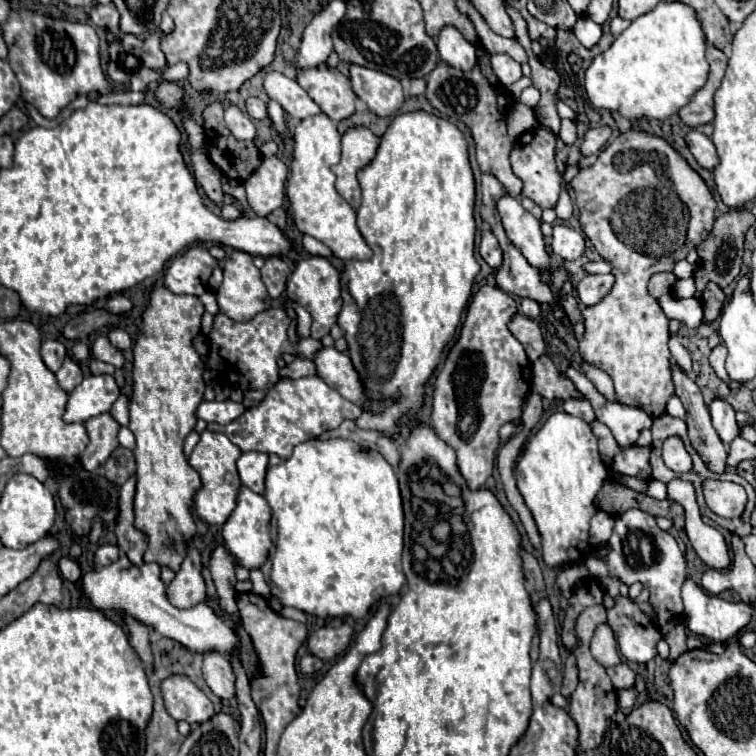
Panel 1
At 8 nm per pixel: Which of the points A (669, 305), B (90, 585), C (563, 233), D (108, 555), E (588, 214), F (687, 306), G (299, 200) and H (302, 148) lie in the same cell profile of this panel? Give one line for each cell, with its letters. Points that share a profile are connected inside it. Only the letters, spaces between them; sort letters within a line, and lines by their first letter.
A F
B
C
D
E
G H

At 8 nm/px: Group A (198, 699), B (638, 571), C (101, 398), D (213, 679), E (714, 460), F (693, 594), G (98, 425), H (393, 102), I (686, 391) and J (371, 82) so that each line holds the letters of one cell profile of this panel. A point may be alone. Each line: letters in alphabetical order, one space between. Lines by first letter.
A
B
C
D
E I
F
G
H J

